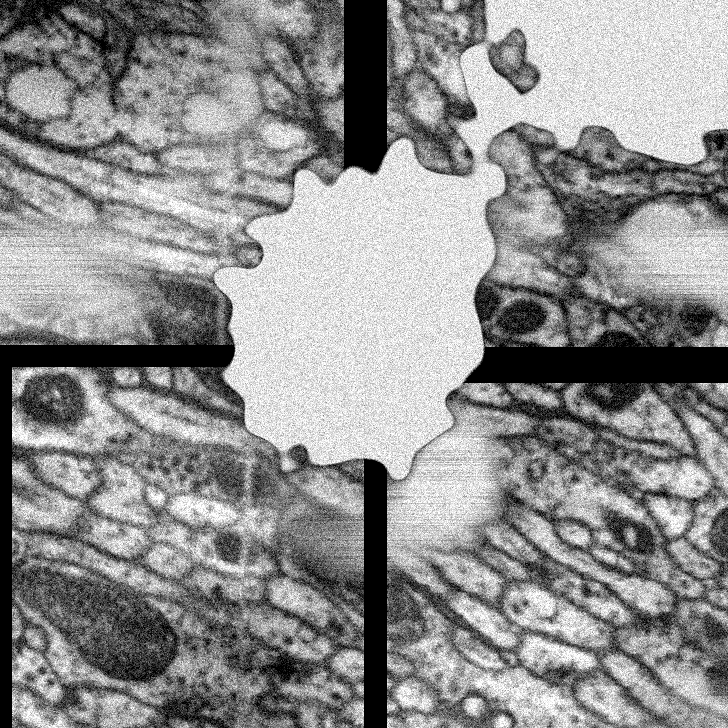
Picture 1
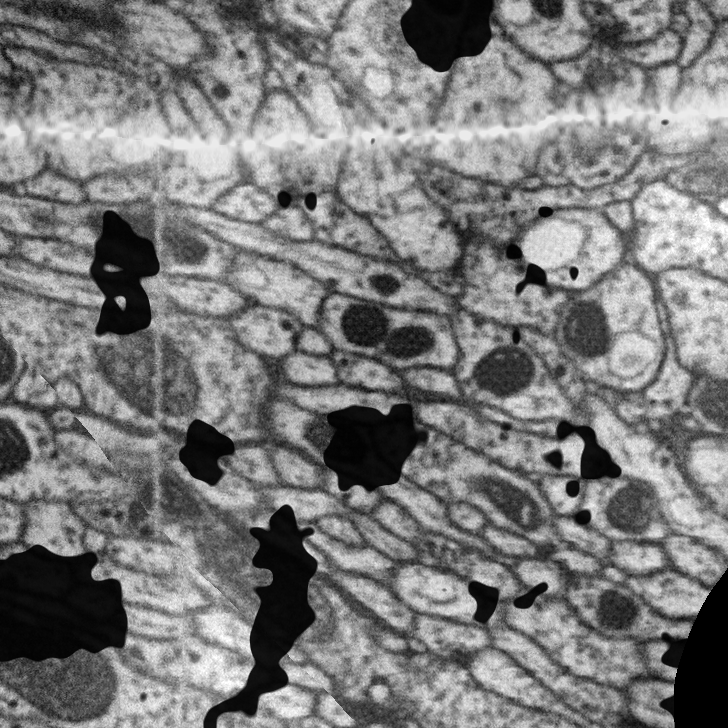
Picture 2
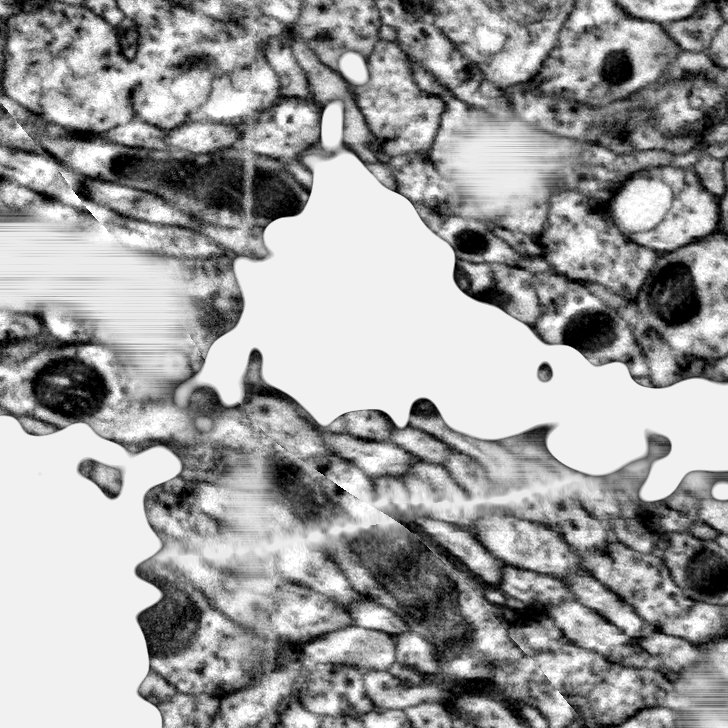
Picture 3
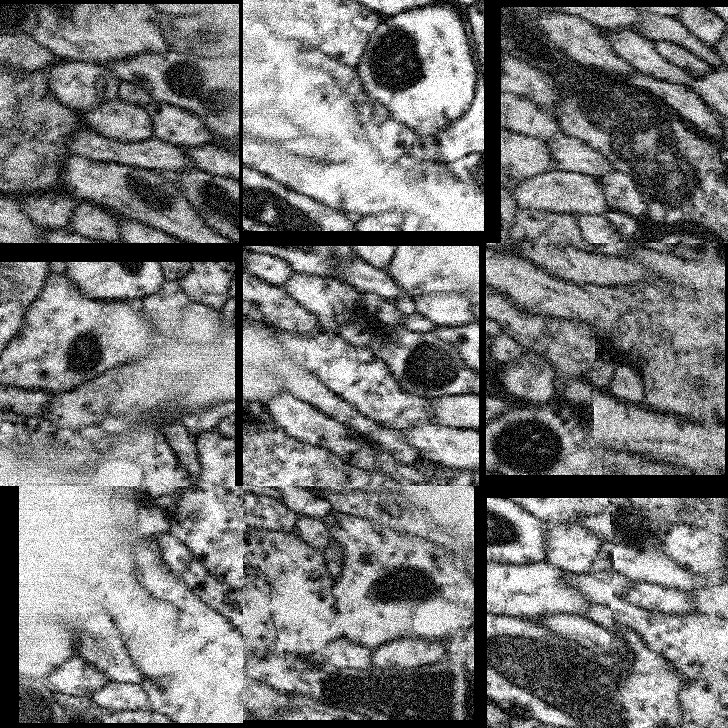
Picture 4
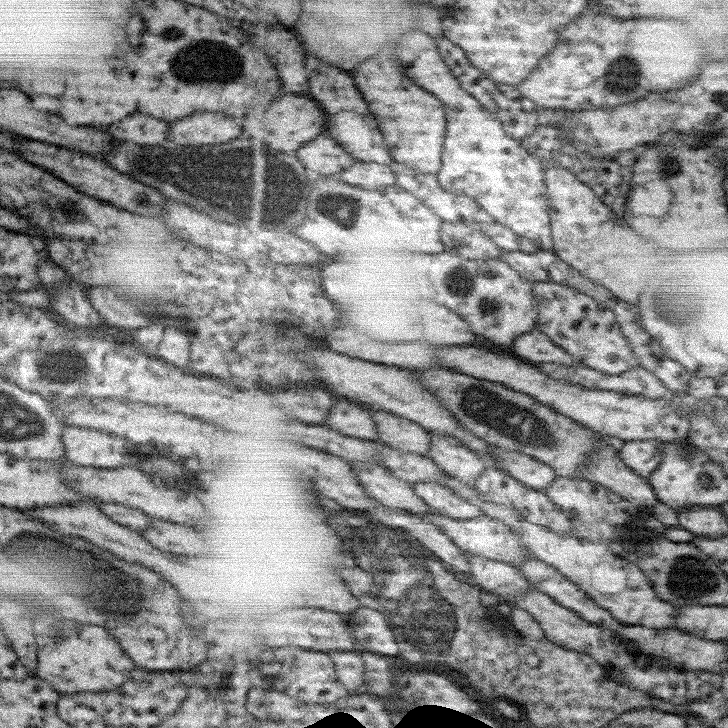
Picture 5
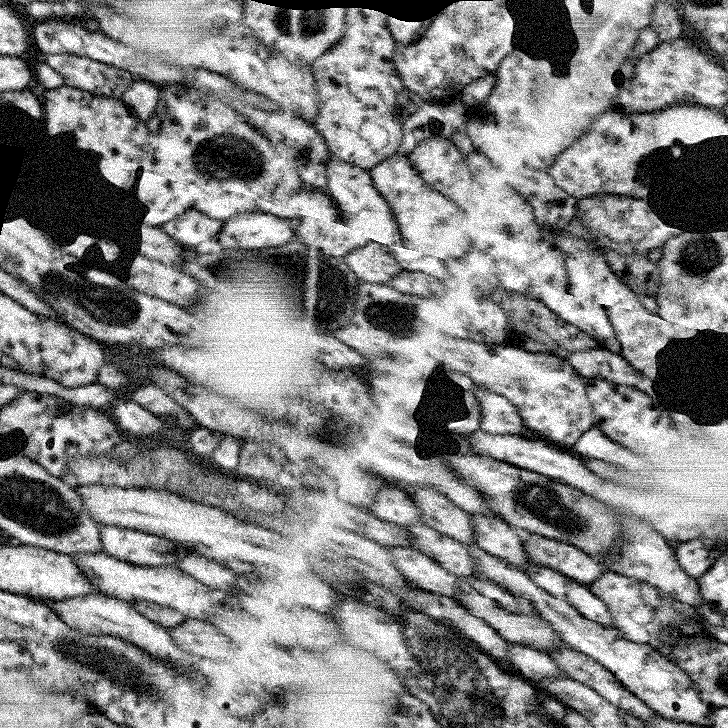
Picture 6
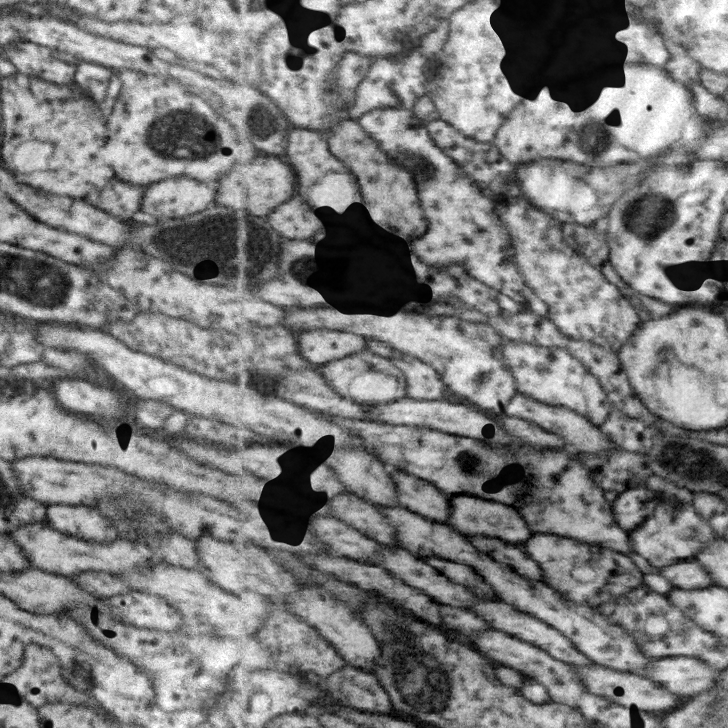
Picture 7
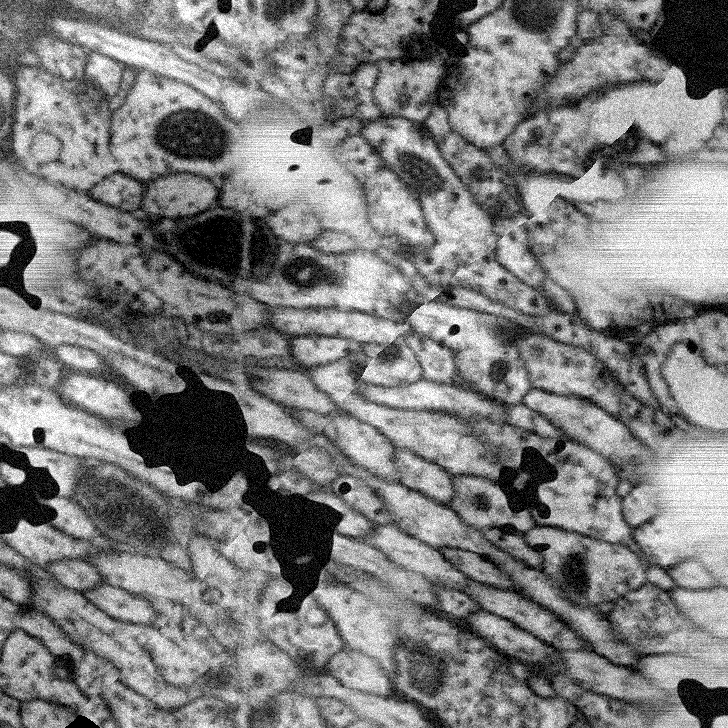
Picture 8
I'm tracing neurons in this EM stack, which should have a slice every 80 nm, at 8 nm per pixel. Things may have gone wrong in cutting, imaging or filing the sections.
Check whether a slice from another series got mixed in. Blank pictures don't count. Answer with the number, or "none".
none

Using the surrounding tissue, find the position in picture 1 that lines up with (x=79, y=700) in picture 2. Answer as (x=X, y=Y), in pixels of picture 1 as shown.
(x=137, y=659)

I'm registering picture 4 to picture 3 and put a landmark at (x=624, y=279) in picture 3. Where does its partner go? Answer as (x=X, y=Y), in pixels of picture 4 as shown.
(x=349, y=43)

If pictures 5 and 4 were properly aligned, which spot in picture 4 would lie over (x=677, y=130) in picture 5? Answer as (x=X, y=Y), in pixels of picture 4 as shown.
(x=138, y=409)

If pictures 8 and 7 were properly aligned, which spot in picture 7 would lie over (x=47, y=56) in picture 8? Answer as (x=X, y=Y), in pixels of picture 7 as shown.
(x=33, y=65)

